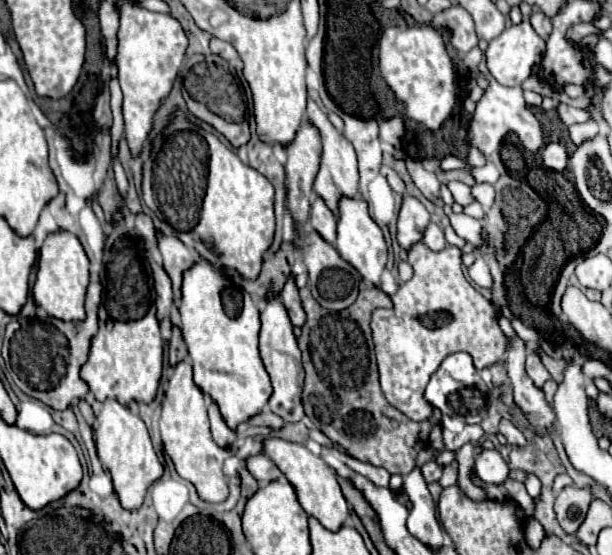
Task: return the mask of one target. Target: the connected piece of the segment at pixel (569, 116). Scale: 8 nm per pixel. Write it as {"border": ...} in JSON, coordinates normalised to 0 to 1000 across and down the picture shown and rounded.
{"border":[[[910,189],[910,204],[917,211],[917,218],[930,229],[940,222],[956,222],[966,214],[966,200],[962,196],[940,196],[933,189]]]}

